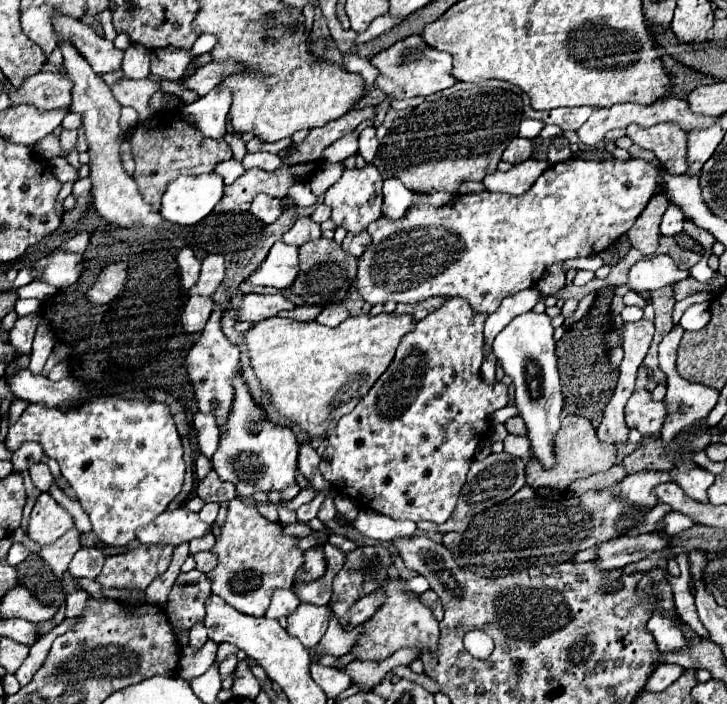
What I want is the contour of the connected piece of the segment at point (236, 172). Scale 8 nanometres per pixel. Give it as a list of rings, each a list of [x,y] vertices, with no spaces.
[[[237,160],[223,162],[223,164],[219,164],[219,166],[215,168],[215,174],[219,174],[219,176],[223,178],[223,182],[225,182],[225,184],[231,184],[231,182],[233,182],[233,180],[237,180],[243,172],[245,172],[245,168],[243,168],[243,164],[241,164],[241,162],[237,162]]]

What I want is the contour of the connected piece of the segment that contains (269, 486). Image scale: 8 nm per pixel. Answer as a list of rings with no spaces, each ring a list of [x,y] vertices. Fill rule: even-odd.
[[[239,378],[239,384],[235,384],[235,408],[227,424],[227,436],[221,436],[219,448],[211,458],[219,478],[233,482],[237,488],[237,496],[243,500],[253,498],[255,490],[261,490],[265,494],[281,492],[283,500],[292,500],[301,489],[295,480],[297,456],[299,444],[293,432],[289,428],[271,424],[251,400],[243,378]]]

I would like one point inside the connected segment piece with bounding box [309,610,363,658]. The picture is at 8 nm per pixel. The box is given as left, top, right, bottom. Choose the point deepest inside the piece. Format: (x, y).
(336, 641)

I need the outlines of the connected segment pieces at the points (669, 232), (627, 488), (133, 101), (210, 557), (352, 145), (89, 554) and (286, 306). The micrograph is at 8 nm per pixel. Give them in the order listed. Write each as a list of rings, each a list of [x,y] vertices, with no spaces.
[[[669,204],[669,208],[663,214],[661,220],[661,234],[665,236],[675,236],[683,230],[683,210],[677,204]]]
[[[637,472],[625,476],[619,484],[619,496],[625,498],[629,504],[643,506],[643,508],[653,508],[655,506],[655,494],[651,488],[659,484],[659,480],[671,480],[667,472]]]
[[[121,78],[115,86],[111,86],[113,96],[119,100],[119,104],[134,108],[139,113],[140,122],[148,120],[153,115],[149,101],[159,88],[161,86],[155,80],[127,80],[127,78]]]
[[[201,552],[199,556],[195,556],[195,562],[197,562],[197,570],[207,574],[217,566],[217,556],[213,552]]]
[[[347,134],[343,138],[339,138],[337,142],[333,142],[331,146],[327,146],[323,150],[321,162],[323,164],[331,164],[331,162],[341,162],[353,154],[357,154],[357,134]]]
[[[81,548],[75,552],[69,570],[73,576],[87,576],[87,578],[95,578],[101,572],[103,566],[103,554],[99,548]]]
[[[245,294],[237,308],[237,320],[259,322],[259,320],[277,316],[277,312],[281,310],[291,310],[291,308],[295,308],[295,304],[281,294],[275,294],[275,296]]]

